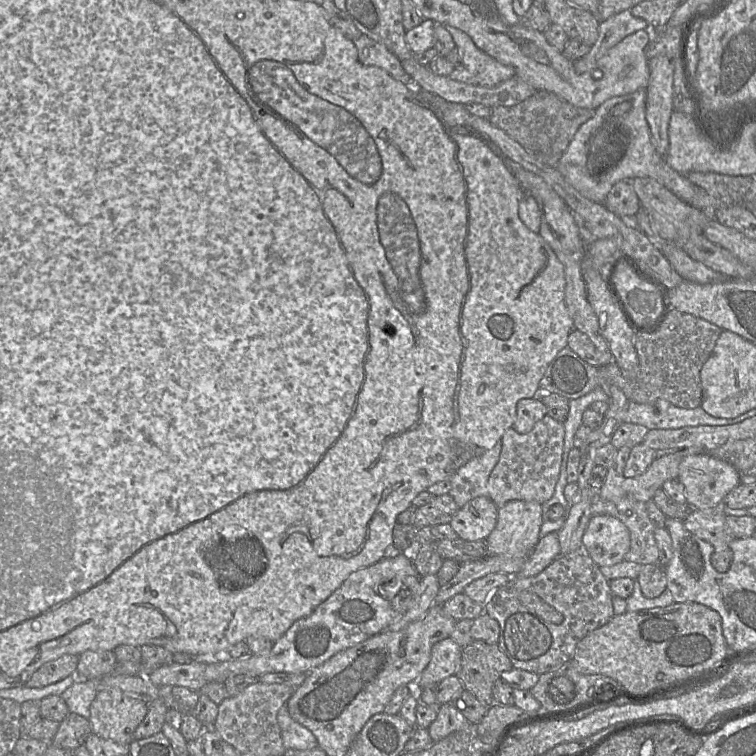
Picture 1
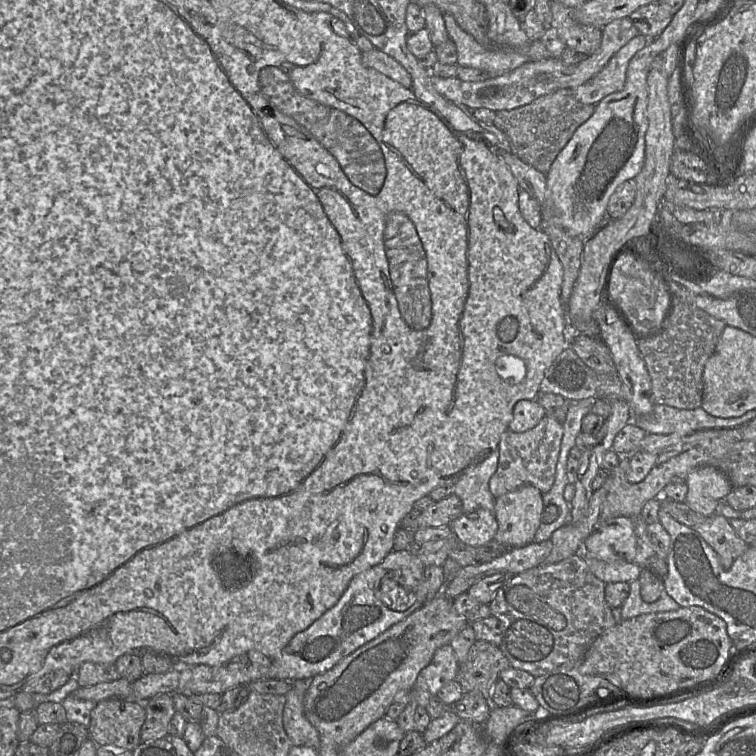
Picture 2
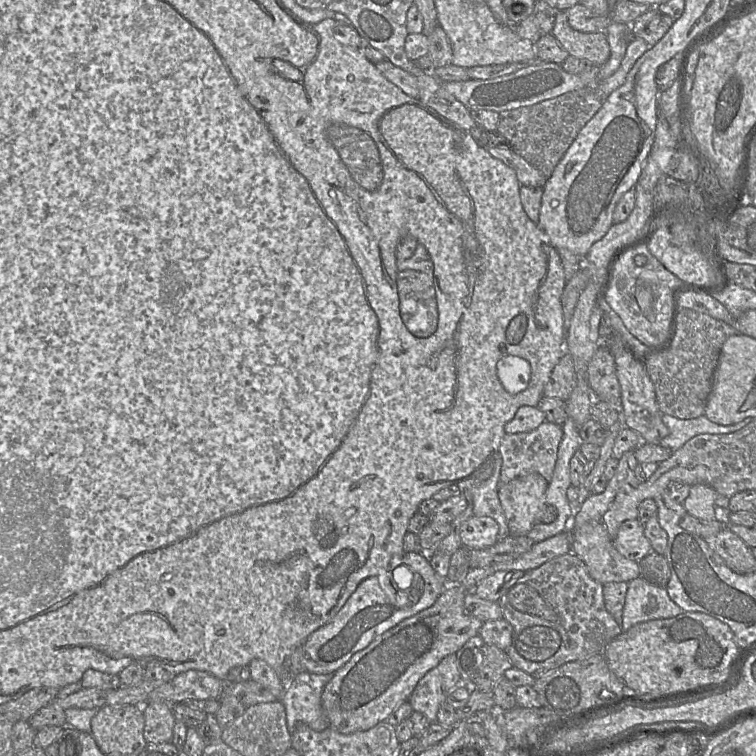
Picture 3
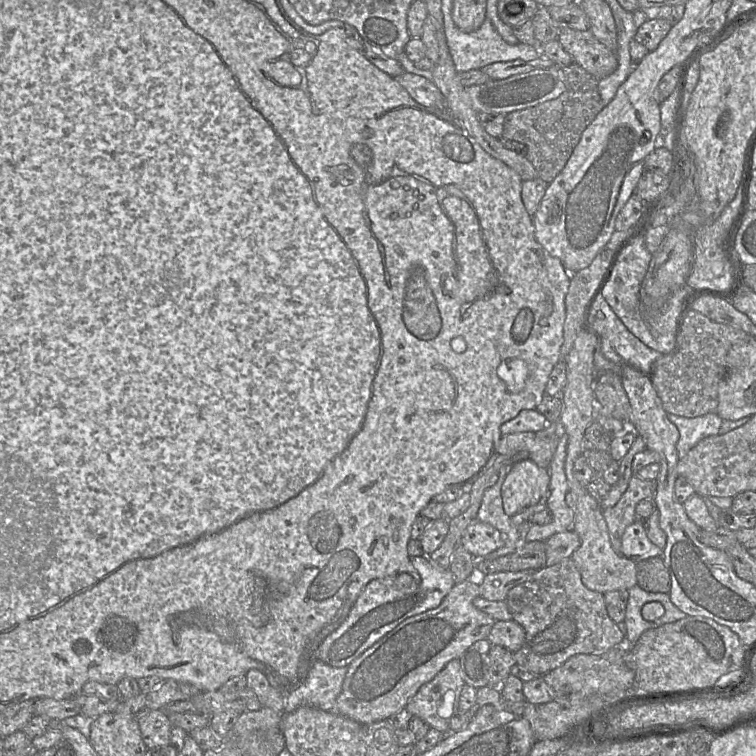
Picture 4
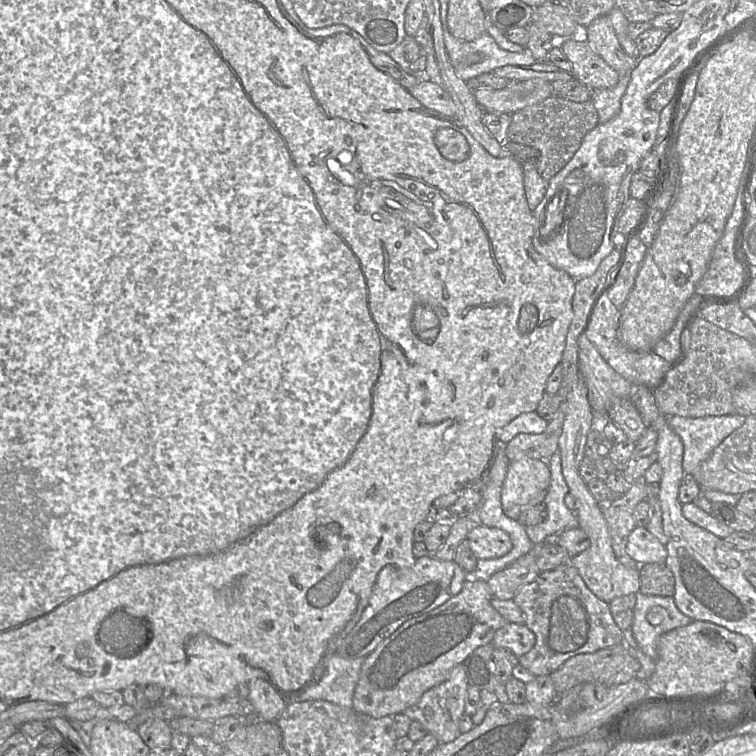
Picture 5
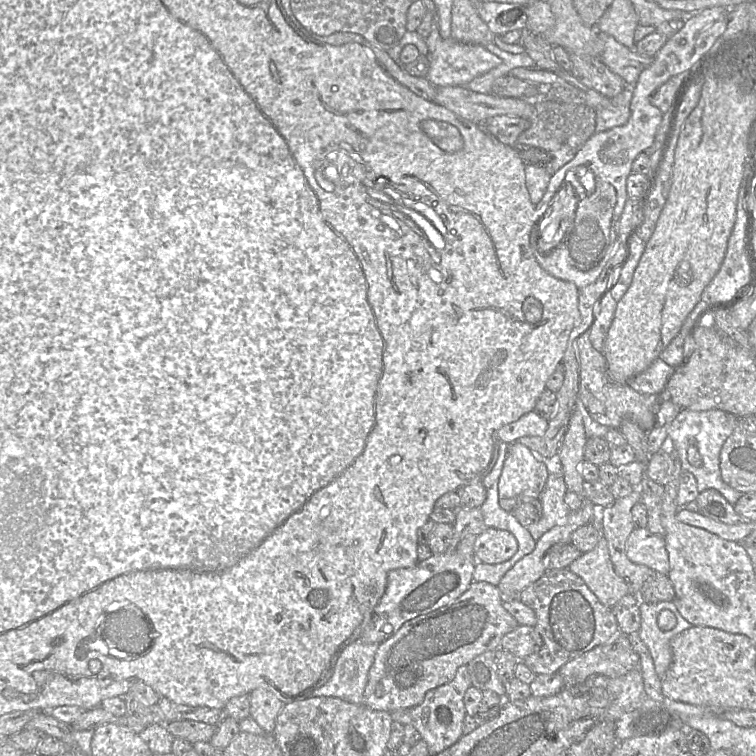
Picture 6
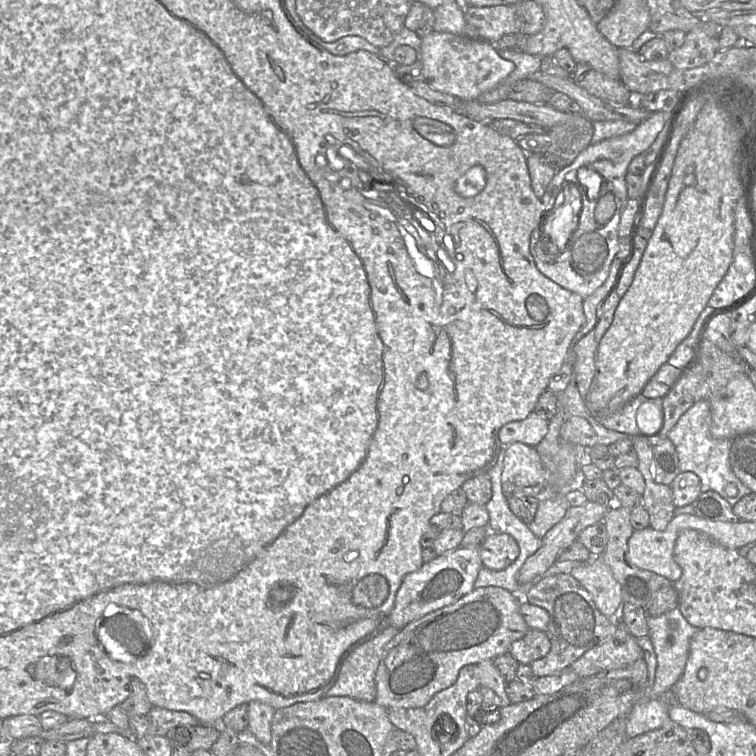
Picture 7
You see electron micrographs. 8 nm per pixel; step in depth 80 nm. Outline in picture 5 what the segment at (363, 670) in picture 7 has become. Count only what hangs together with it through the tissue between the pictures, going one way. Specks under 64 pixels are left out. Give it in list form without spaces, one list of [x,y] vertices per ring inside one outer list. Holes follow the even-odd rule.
[[[334,653],[327,659],[319,682],[306,689],[293,702],[324,700],[351,708],[363,661],[364,658],[350,659]]]

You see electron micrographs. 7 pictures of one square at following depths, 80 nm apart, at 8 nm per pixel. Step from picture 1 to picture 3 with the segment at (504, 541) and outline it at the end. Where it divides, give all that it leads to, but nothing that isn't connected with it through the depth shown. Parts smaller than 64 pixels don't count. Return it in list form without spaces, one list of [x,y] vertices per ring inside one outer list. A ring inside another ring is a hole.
[[[530,473],[502,484],[498,498],[504,511],[510,536],[526,536],[539,522],[549,482],[538,473]]]

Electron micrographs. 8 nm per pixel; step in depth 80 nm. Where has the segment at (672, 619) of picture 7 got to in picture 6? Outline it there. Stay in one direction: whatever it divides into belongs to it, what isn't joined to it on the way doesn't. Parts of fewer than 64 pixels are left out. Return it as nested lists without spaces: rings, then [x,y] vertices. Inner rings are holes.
[[[640,601],[639,609],[641,626],[638,635],[650,651],[656,674],[662,678],[672,663],[671,640],[692,625],[679,613],[673,601],[653,604]],[[662,610],[668,610],[676,617],[676,625],[670,630],[662,630],[657,624]]]

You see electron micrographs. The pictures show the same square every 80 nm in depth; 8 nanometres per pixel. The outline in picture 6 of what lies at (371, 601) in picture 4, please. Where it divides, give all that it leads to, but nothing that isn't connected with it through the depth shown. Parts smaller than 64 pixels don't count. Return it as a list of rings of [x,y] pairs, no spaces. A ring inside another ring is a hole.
[[[452,552],[440,555],[432,555],[430,558],[418,562],[412,568],[399,568],[389,571],[385,593],[381,597],[379,603],[370,613],[370,619],[368,619],[368,623],[365,626],[362,625],[353,634],[350,641],[362,642],[365,644],[381,644],[396,634],[397,631],[407,621],[412,620],[418,616],[428,614],[452,603],[457,598],[459,598],[473,582],[473,572],[476,561],[477,560],[475,557],[470,559],[459,555],[457,552]]]

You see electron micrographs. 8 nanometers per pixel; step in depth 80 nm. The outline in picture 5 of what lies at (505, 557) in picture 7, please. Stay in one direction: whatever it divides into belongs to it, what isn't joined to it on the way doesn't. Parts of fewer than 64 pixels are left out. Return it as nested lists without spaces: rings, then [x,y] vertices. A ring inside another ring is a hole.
[[[476,524],[467,535],[466,540],[477,559],[495,559],[509,553],[513,547],[507,532]]]

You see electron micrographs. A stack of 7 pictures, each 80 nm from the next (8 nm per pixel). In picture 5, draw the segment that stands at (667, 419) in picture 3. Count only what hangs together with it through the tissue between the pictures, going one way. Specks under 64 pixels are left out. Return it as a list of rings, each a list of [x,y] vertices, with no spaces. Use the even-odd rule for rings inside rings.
[[[738,414],[705,416],[699,418],[687,418],[681,416],[667,417],[668,423],[673,431],[683,442],[683,470],[691,474],[700,485],[700,467],[709,459],[714,449],[733,431],[740,428],[747,417]]]

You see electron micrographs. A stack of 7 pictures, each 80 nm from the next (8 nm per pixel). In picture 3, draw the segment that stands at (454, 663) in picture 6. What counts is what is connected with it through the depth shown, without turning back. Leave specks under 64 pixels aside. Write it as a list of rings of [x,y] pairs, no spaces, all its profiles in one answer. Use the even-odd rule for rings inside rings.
[[[461,583],[446,586],[431,607],[376,637],[335,671],[321,696],[329,727],[342,734],[351,734],[366,731],[386,721],[401,704],[409,700],[427,672],[478,635],[483,622],[466,612],[464,600],[467,592]]]

